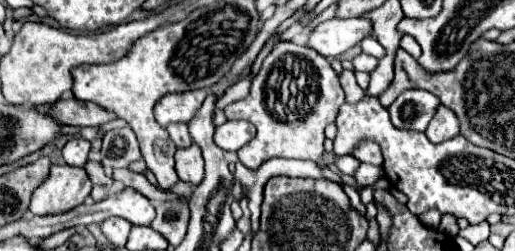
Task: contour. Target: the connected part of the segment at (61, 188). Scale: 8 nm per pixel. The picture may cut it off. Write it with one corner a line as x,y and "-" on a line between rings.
52,166
48,180
34,192
30,212
36,216
62,214
80,206
92,190
92,182
84,168

